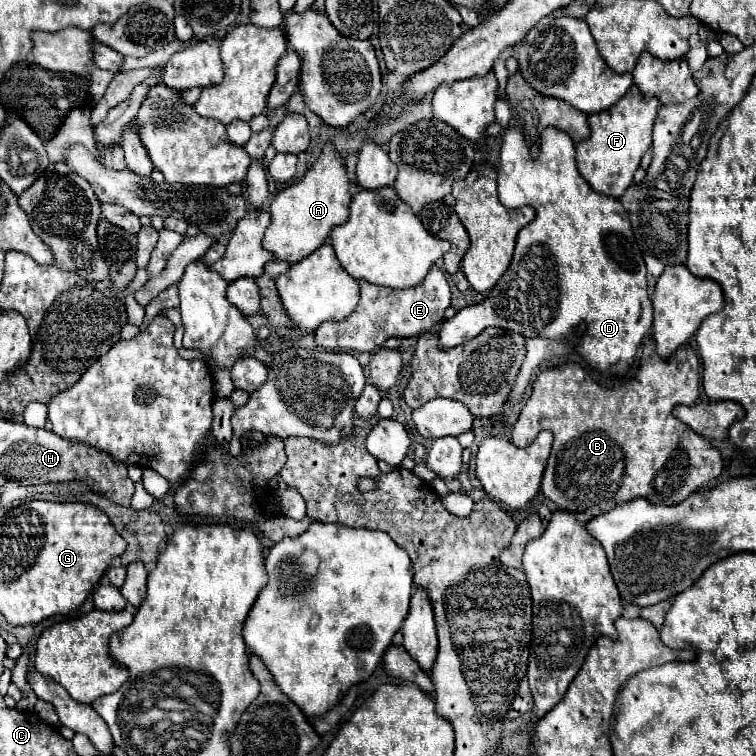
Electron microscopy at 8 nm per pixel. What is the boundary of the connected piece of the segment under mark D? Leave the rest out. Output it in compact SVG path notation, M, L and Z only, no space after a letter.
M507 128L503 134L501 156L499 156L499 198L507 208L533 206L537 216L531 224L519 231L513 262L501 276L497 286L479 304L461 308L451 320L445 320L439 330L439 348L449 350L465 344L469 338L483 332L487 326L499 326L503 330L515 330L525 338L547 336L547 338L569 338L579 324L585 324L585 338L573 338L579 354L599 372L625 374L635 360L637 346L643 336L651 330L653 308L647 298L645 262L635 244L631 222L627 212L619 206L621 202L603 196L587 184L575 164L575 144L571 136L559 132L559 128L547 128L537 138L539 156L531 154L531 146L523 134L523 128Z

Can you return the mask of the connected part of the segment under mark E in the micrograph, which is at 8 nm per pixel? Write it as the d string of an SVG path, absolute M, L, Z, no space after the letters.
M433 266L425 280L415 288L405 290L391 290L383 286L375 286L367 280L359 282L361 286L361 300L357 308L343 320L343 322L323 322L315 330L315 342L327 350L357 350L357 352L375 352L385 344L389 338L399 336L419 336L431 332L443 322L443 312L449 308L451 290L447 284L445 274Z

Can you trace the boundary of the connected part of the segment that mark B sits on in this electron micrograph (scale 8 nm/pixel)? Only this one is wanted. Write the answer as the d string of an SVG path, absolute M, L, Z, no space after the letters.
M647 334L643 340L643 354L637 374L631 380L621 382L619 386L607 388L597 384L579 364L567 362L557 368L543 370L533 382L533 392L513 426L513 444L525 448L537 438L541 430L553 432L555 440L549 464L545 468L545 486L541 486L541 492L561 510L599 516L603 512L609 512L613 506L639 496L655 504L679 504L691 492L715 480L723 468L719 450L713 448L711 442L703 436L691 432L691 428L677 420L671 412L675 404L693 406L697 404L697 400L699 358L695 350L689 344L683 344L677 354L661 360L655 352L653 334Z

